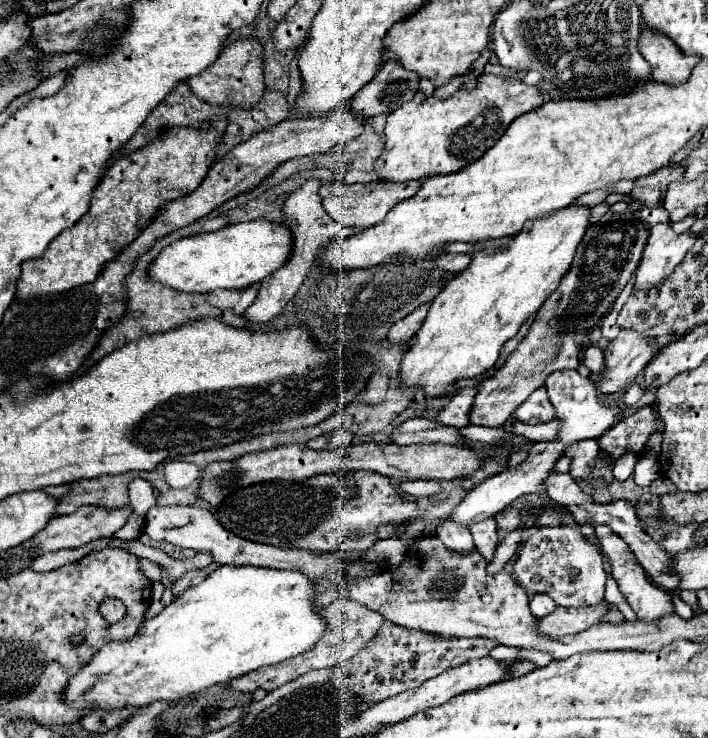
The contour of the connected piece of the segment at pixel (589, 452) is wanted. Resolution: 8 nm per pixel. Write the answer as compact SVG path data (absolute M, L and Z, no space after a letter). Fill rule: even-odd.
M582 440L582 442L576 442L572 448L568 448L566 456L572 460L570 464L570 474L576 478L576 480L584 480L588 478L592 466L594 466L594 460L596 456L600 454L600 448L598 448L598 442L596 440Z

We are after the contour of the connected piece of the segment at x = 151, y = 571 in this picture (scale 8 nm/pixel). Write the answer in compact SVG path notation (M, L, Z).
M139 559L139 565L144 575L151 581L160 581L162 578L162 568L159 564L156 564L148 559Z

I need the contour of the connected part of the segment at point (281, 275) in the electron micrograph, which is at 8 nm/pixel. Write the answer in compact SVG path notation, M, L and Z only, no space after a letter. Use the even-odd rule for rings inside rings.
M308 180L304 186L300 186L286 200L284 214L286 214L286 226L290 228L290 232L294 232L294 250L292 250L290 260L280 270L276 270L272 276L262 280L262 288L260 288L256 300L246 310L248 320L252 320L252 322L268 322L268 320L272 320L286 306L286 302L296 294L296 290L300 288L300 284L306 278L306 274L308 274L308 270L310 270L310 266L314 262L314 256L320 250L320 246L326 244L328 240L332 240L340 232L342 226L336 220L332 220L332 216L328 216L328 212L322 208L318 188L320 188L318 180Z

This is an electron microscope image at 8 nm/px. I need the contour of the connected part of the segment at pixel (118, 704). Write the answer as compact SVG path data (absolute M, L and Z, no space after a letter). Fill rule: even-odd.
M218 566L204 582L190 586L168 606L164 606L158 616L144 620L142 632L136 632L124 642L104 644L90 658L90 662L68 680L62 696L72 708L78 710L148 706L156 700L180 700L210 686L226 684L262 666L298 656L312 648L328 628L312 604L314 594L314 582L296 570L280 572L274 568L256 566Z

